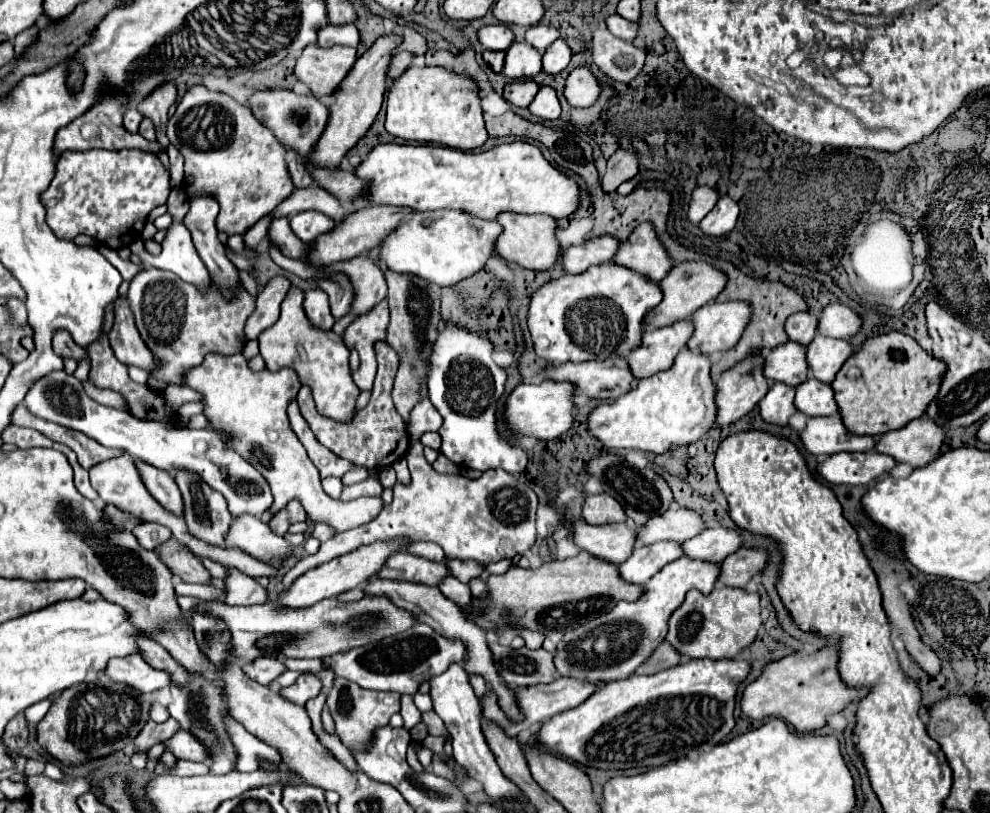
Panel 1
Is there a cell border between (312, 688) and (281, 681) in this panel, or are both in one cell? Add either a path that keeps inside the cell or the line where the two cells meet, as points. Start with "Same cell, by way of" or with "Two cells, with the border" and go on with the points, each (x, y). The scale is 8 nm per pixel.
Two cells, with the border (278, 689), (290, 687), (290, 685), (293, 685), (302, 675), (309, 673)

